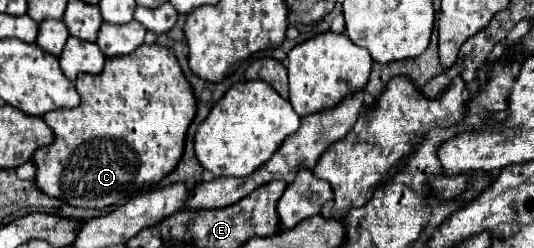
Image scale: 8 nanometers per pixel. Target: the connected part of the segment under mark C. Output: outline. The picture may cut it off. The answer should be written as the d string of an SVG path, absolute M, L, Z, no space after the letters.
M141 45L135 53L107 59L99 77L79 75L75 79L75 87L81 95L79 107L51 111L43 117L53 129L55 139L51 145L39 147L31 157L37 167L35 185L39 191L61 199L71 207L105 209L149 185L159 183L177 167L197 105L173 51L161 45Z

